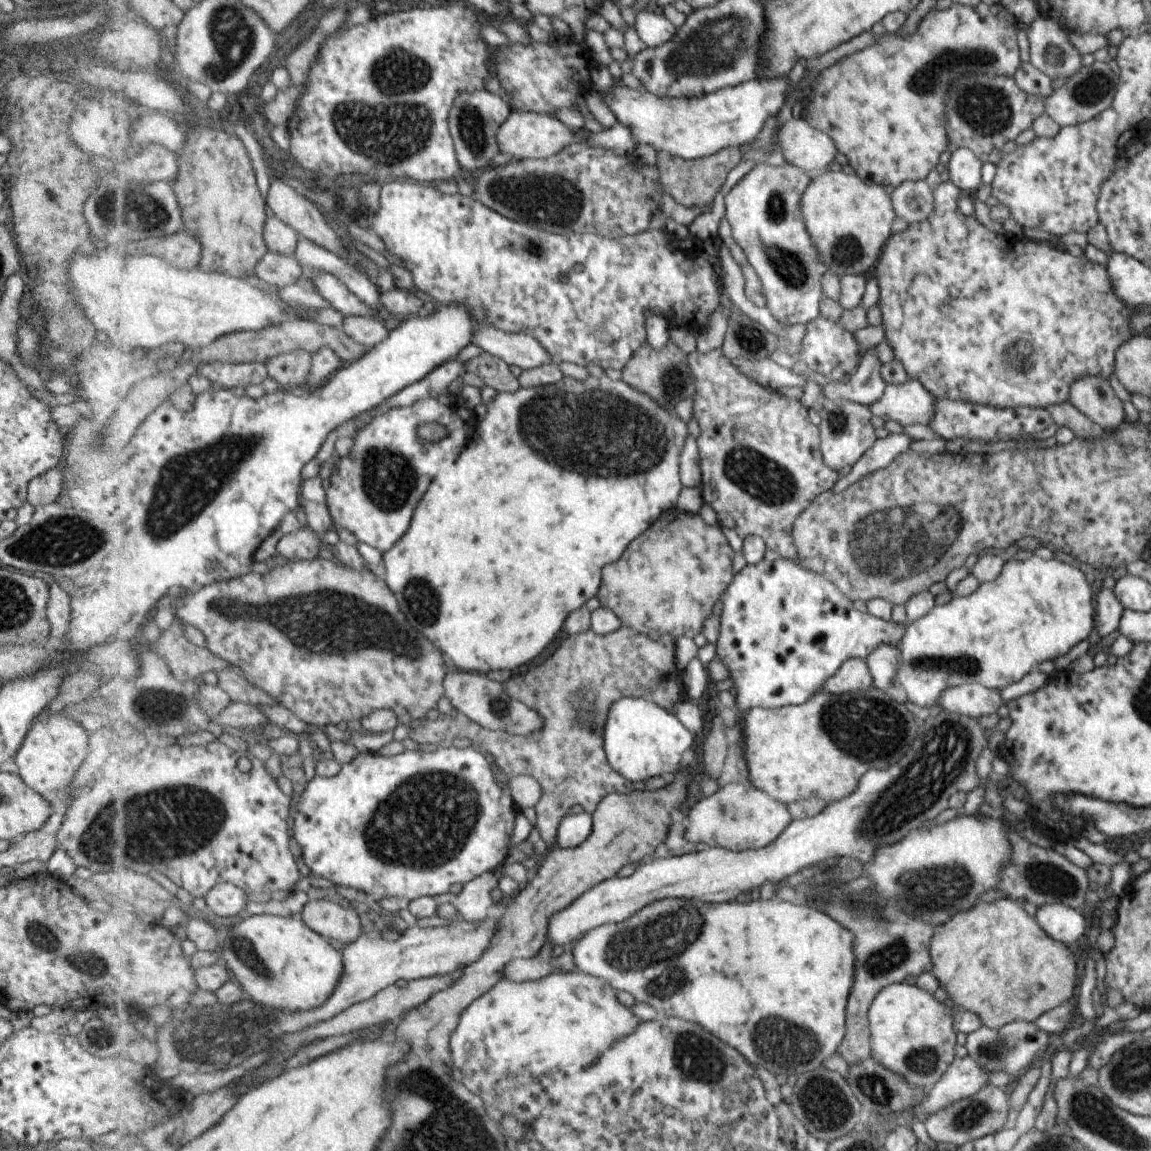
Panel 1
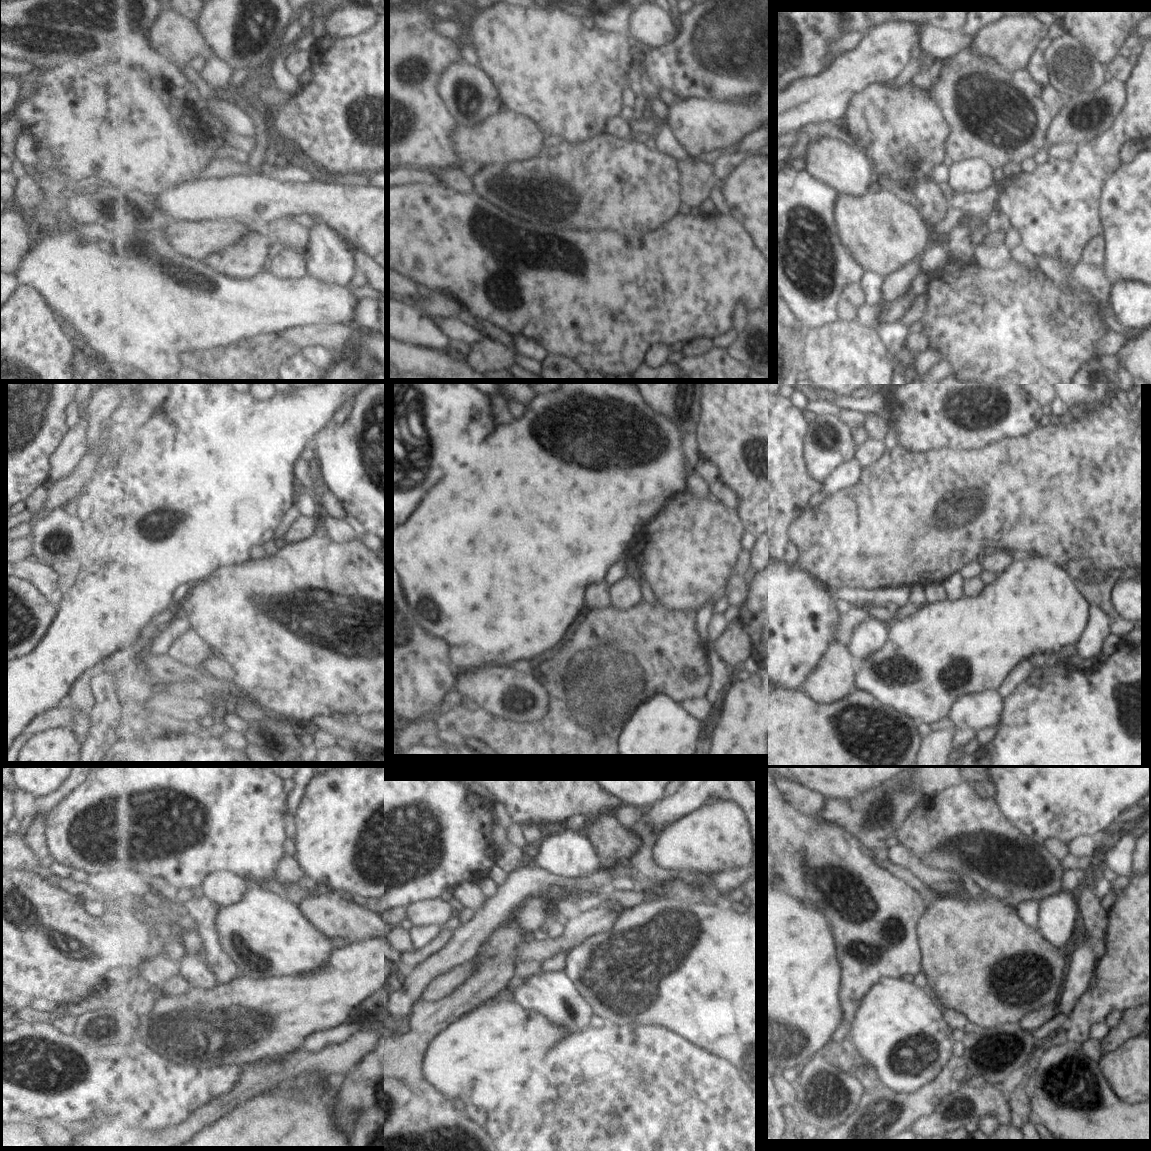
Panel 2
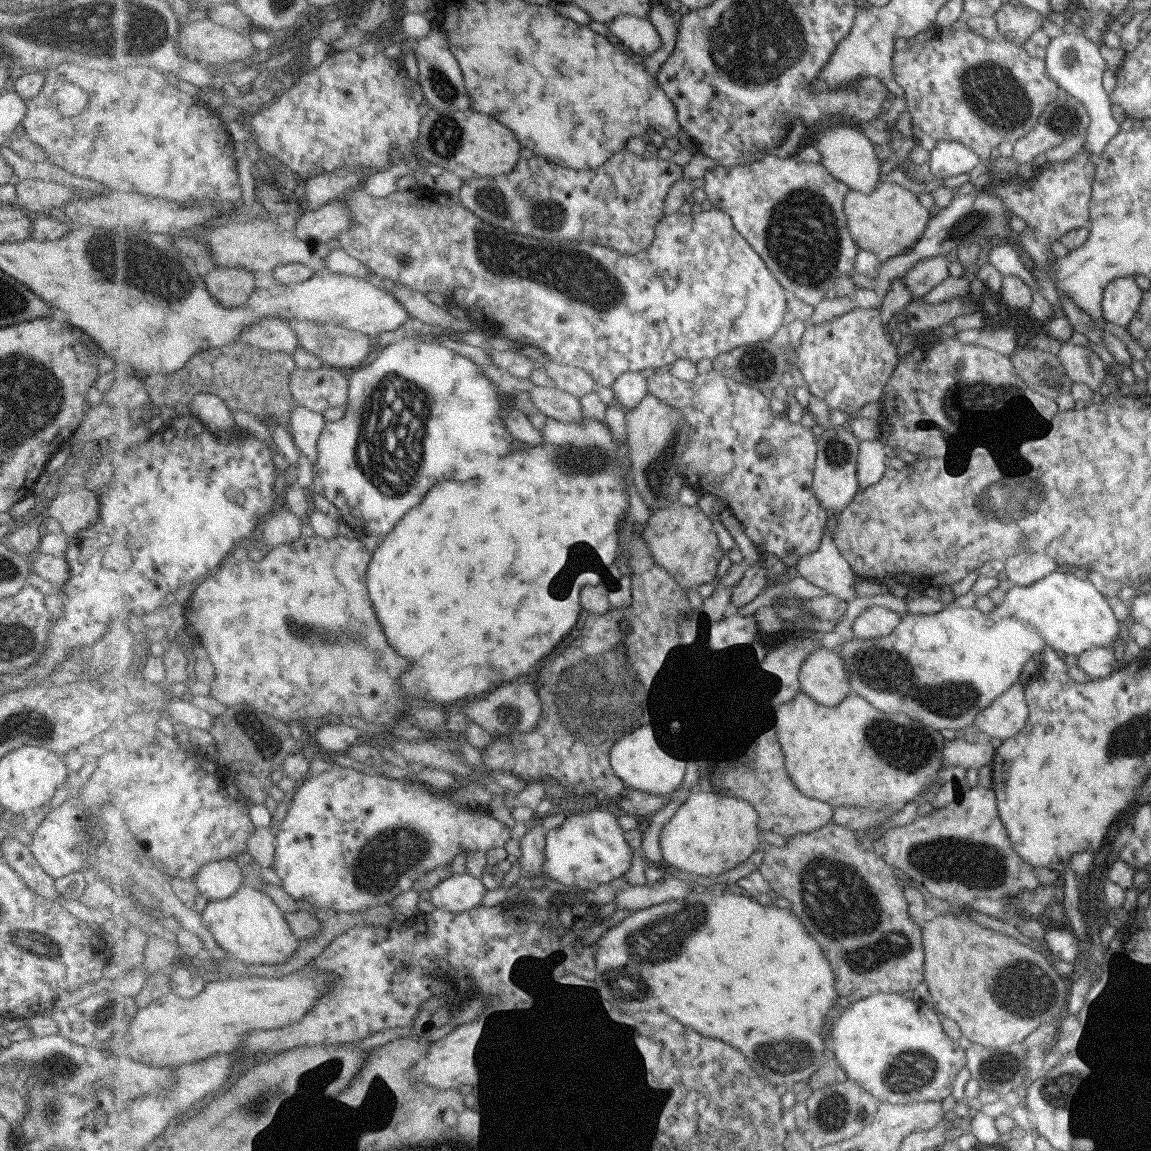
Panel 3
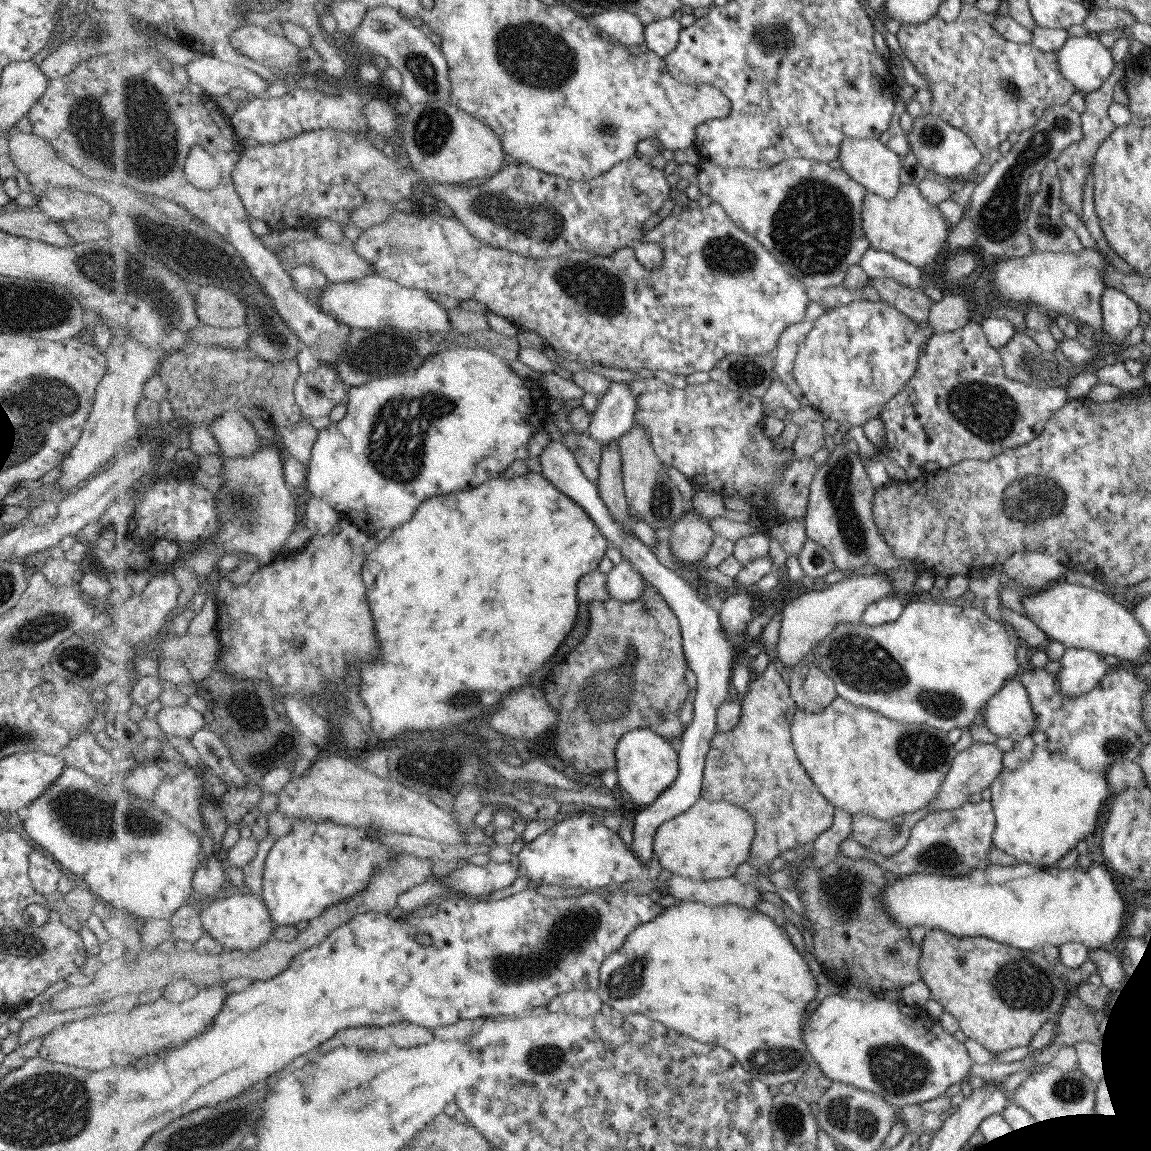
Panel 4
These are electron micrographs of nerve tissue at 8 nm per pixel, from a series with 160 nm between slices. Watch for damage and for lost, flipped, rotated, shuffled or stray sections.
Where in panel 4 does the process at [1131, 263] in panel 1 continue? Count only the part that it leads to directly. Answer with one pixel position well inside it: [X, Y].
[1120, 315]

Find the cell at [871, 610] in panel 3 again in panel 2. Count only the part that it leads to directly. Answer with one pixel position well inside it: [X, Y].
[869, 636]

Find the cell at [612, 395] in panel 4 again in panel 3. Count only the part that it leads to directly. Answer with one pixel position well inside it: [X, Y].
[630, 389]

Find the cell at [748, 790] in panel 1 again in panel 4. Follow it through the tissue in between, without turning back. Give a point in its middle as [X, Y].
[710, 841]

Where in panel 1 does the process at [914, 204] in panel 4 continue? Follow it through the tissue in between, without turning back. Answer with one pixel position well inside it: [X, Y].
[848, 220]

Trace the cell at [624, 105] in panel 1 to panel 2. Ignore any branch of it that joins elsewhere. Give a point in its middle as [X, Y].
[702, 126]

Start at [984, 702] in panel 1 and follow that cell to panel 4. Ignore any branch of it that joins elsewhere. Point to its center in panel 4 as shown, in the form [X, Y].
[1010, 715]

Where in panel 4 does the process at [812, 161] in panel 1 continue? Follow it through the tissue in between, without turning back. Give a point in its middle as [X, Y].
[866, 160]

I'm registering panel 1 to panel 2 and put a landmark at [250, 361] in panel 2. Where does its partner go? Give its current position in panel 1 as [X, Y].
[249, 366]

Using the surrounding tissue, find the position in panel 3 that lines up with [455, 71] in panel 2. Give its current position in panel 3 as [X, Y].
[449, 77]

